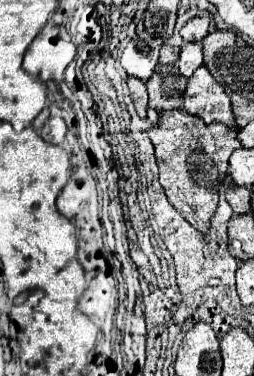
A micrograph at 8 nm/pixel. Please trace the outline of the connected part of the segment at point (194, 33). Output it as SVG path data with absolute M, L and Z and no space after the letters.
M194 17L182 29L180 35L184 41L202 41L208 35L208 17Z

